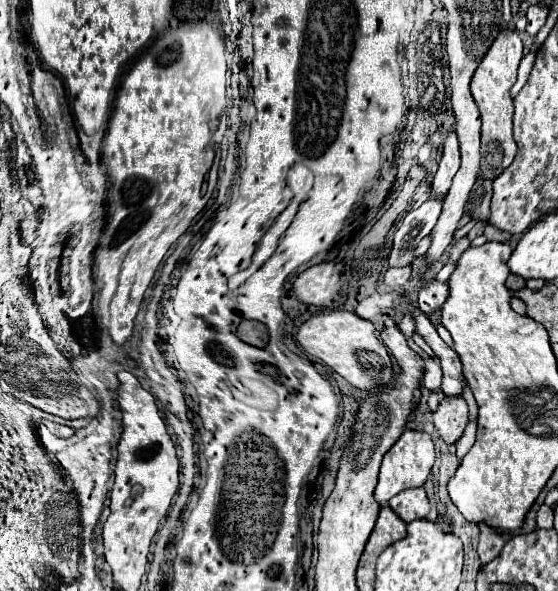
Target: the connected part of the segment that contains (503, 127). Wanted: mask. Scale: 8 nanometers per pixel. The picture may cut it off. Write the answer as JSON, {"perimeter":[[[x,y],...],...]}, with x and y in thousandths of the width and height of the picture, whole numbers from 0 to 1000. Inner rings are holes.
{"perimeter":[[[901,49],[887,69],[880,73],[873,93],[866,96],[862,110],[855,113],[848,134],[844,134],[844,157],[851,174],[858,178],[862,188],[862,289],[858,296],[866,303],[887,303],[901,293],[905,283],[916,279],[927,242],[919,235],[919,215],[916,215],[916,198],[919,198],[919,168],[912,161],[912,151],[919,147],[927,134],[927,113],[937,96],[937,73],[927,52]]]}

